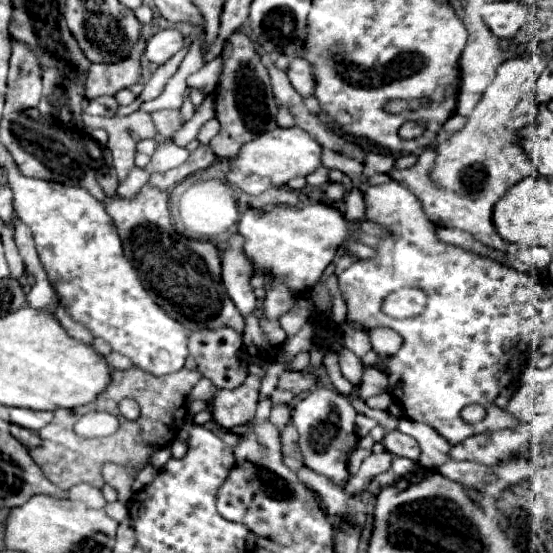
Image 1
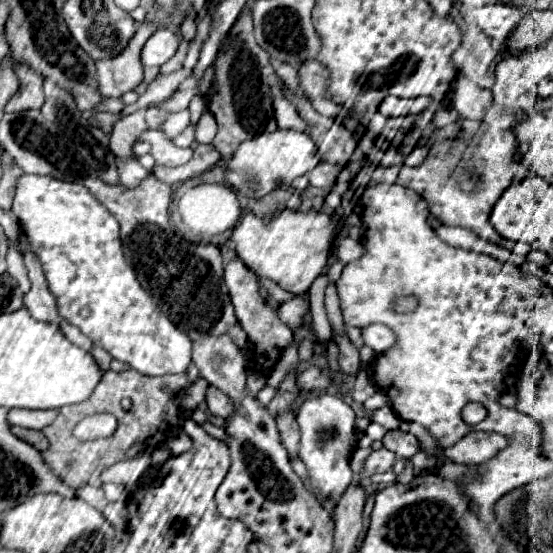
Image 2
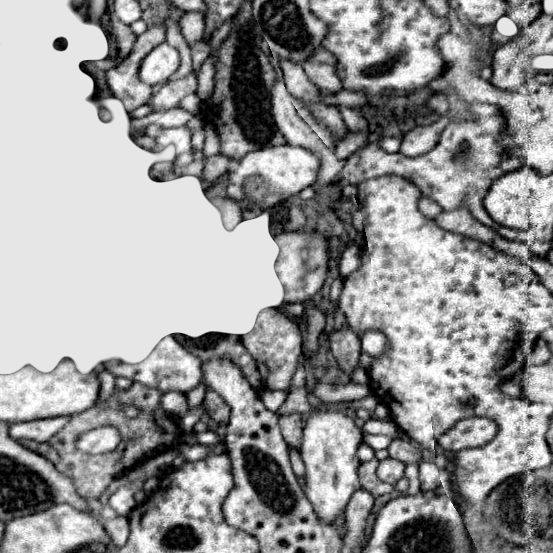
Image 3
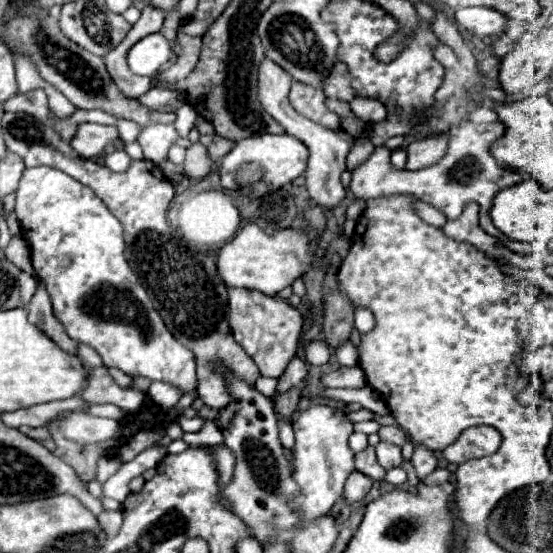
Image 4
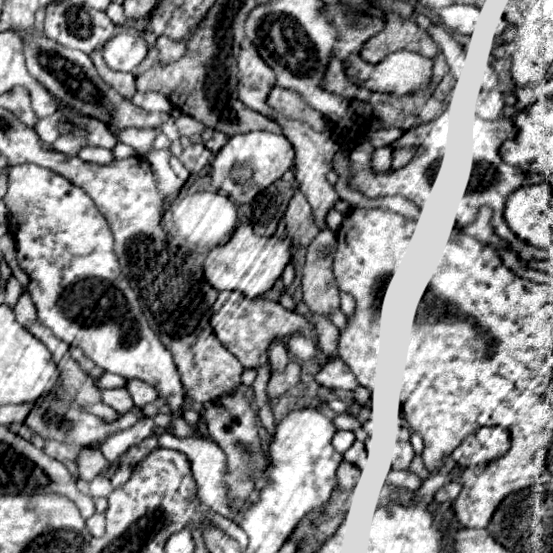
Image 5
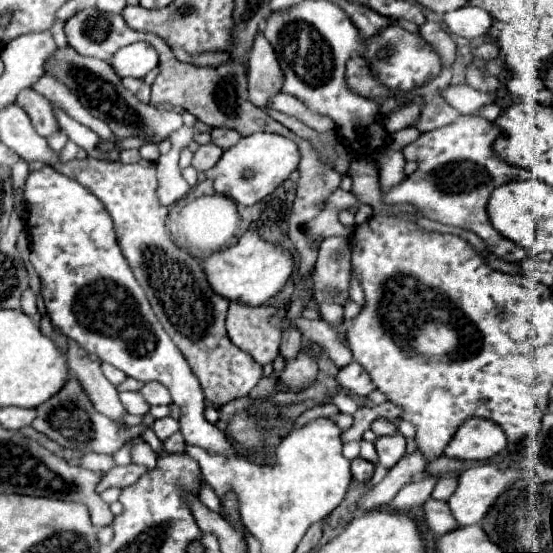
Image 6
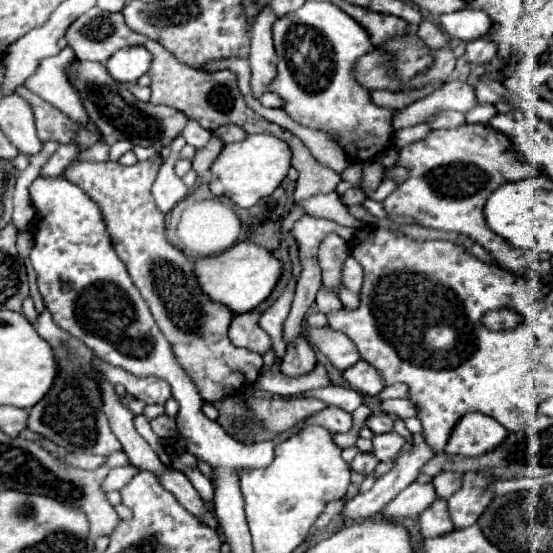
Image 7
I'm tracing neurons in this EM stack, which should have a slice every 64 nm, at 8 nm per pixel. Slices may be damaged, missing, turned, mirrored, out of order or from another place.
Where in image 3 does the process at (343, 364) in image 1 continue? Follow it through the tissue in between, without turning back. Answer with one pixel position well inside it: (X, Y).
(346, 345)

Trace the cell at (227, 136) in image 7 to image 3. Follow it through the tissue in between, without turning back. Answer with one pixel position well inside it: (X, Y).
(215, 167)

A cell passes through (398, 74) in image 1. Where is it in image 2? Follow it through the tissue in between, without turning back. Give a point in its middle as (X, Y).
(377, 45)

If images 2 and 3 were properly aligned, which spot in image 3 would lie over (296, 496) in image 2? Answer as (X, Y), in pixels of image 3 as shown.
(301, 508)

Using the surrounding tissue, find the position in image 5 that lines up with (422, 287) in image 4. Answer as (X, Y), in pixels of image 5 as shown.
(439, 291)

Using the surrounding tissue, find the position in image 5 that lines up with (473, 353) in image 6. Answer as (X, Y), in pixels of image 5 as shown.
(490, 357)

